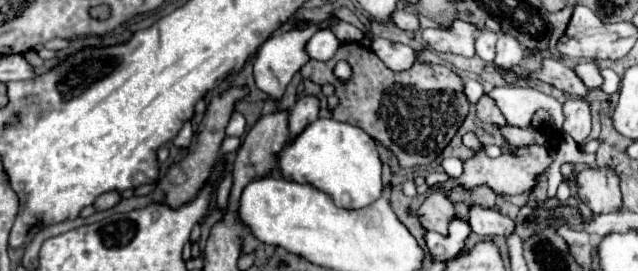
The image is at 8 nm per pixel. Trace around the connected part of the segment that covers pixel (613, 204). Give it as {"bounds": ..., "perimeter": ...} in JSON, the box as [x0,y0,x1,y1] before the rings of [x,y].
{"bounds":[576,169,622,213],"perimeter":[[[584,169],[576,175],[580,199],[592,213],[614,213],[622,207],[618,177],[608,169]]]}

